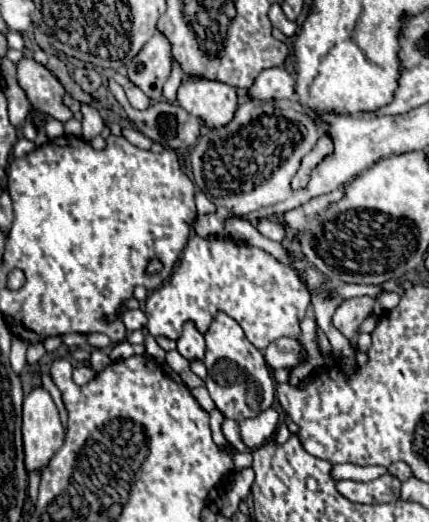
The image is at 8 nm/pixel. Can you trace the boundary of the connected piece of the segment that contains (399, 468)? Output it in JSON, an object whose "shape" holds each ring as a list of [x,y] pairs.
{"shape":[[[404,461],[392,463],[392,465],[388,467],[388,473],[394,475],[394,477],[398,477],[398,479],[402,479],[402,481],[406,481],[406,479],[412,477],[412,471],[410,471],[410,467],[408,467]]]}

